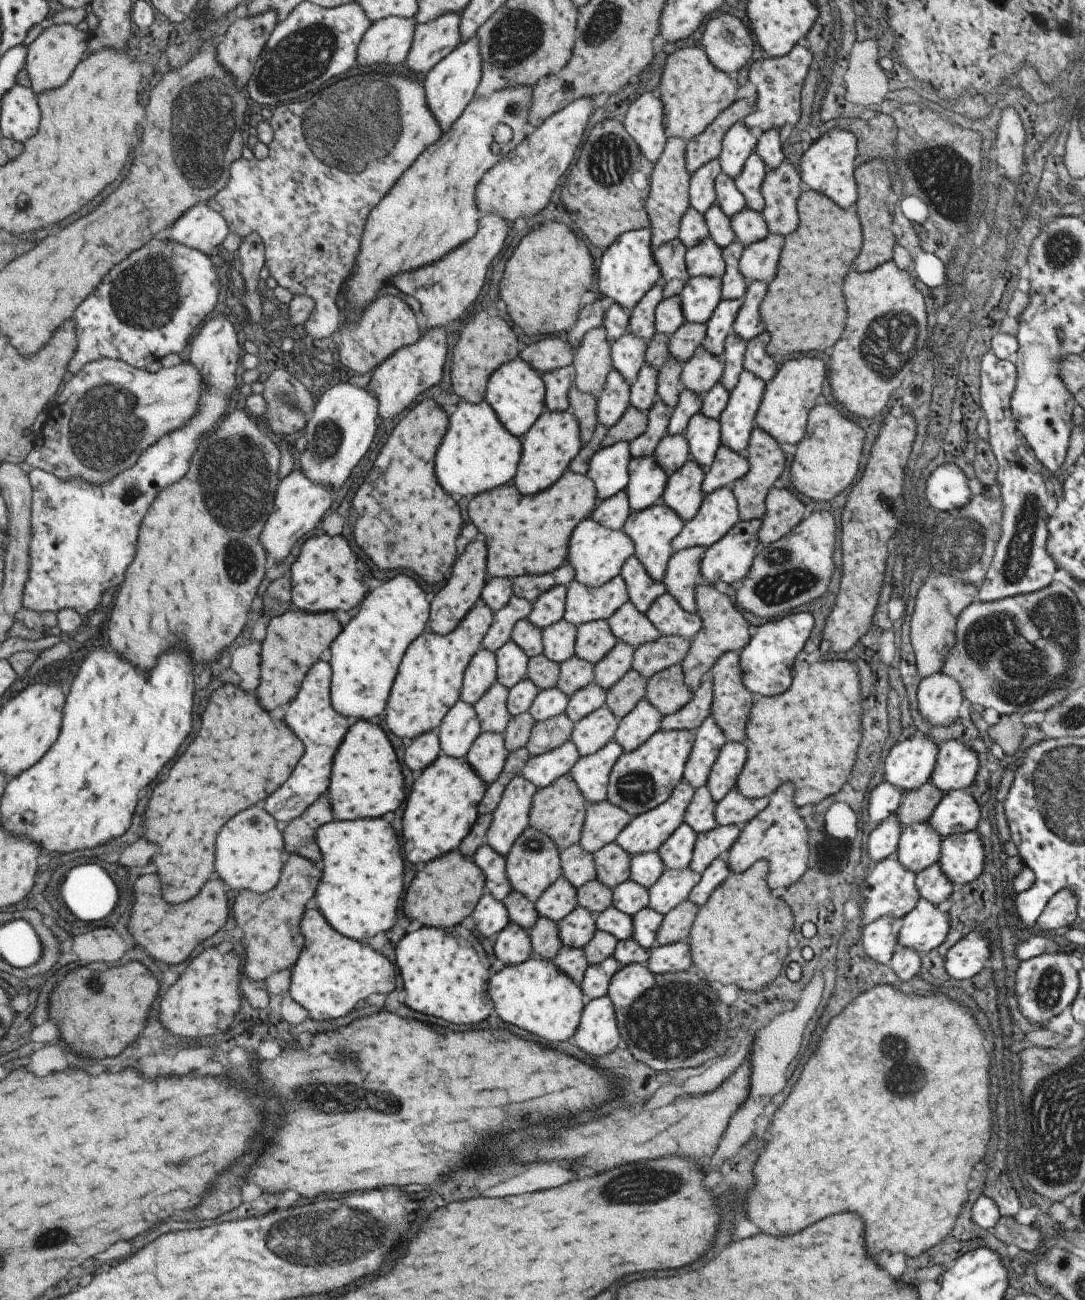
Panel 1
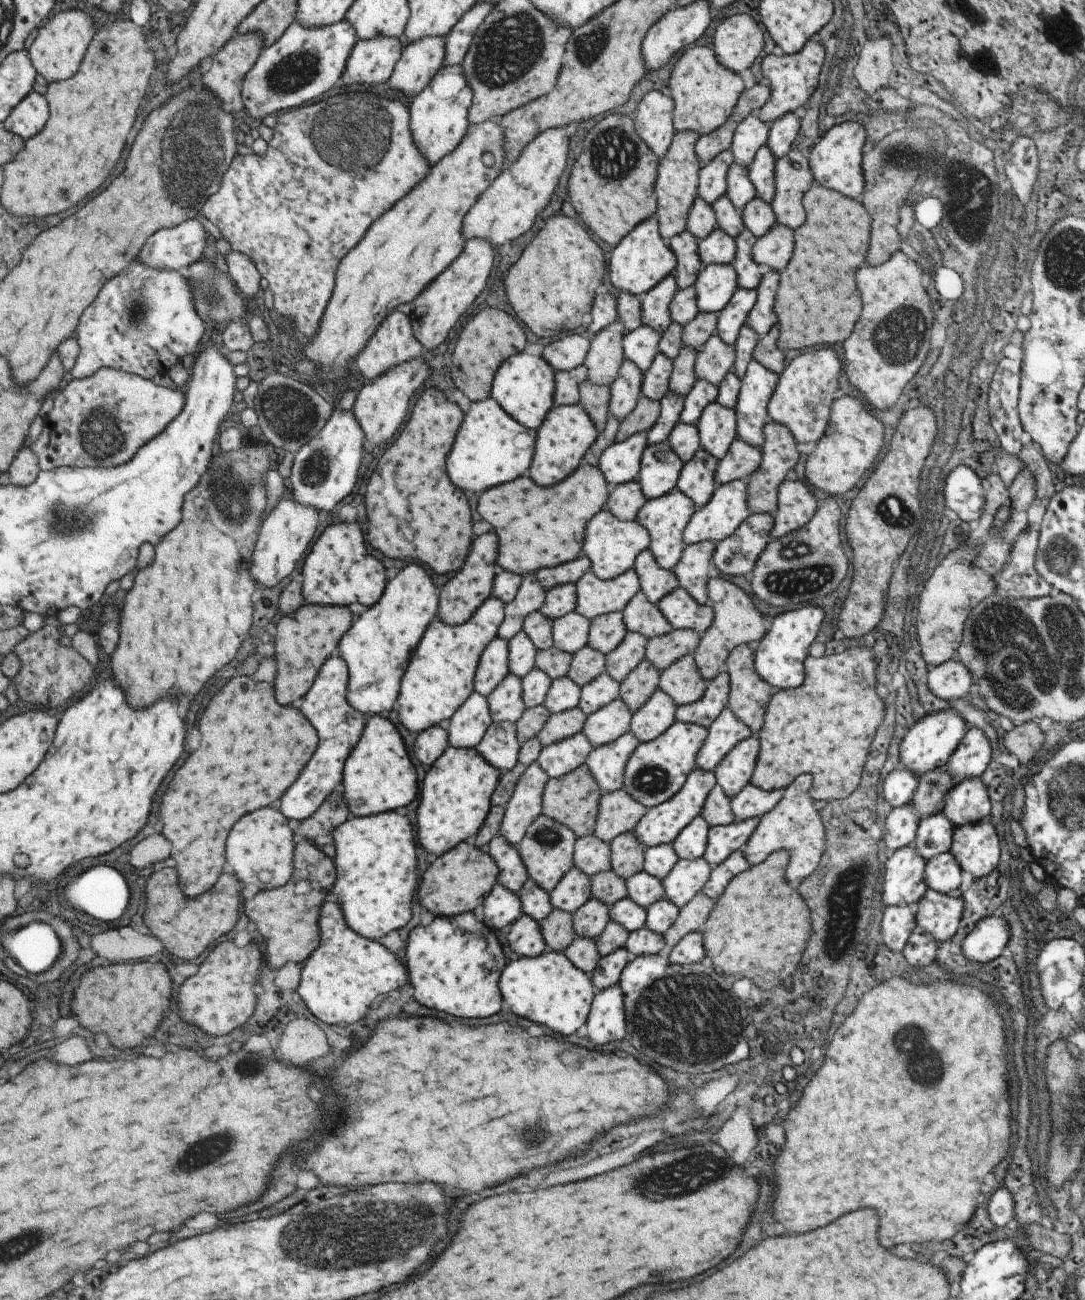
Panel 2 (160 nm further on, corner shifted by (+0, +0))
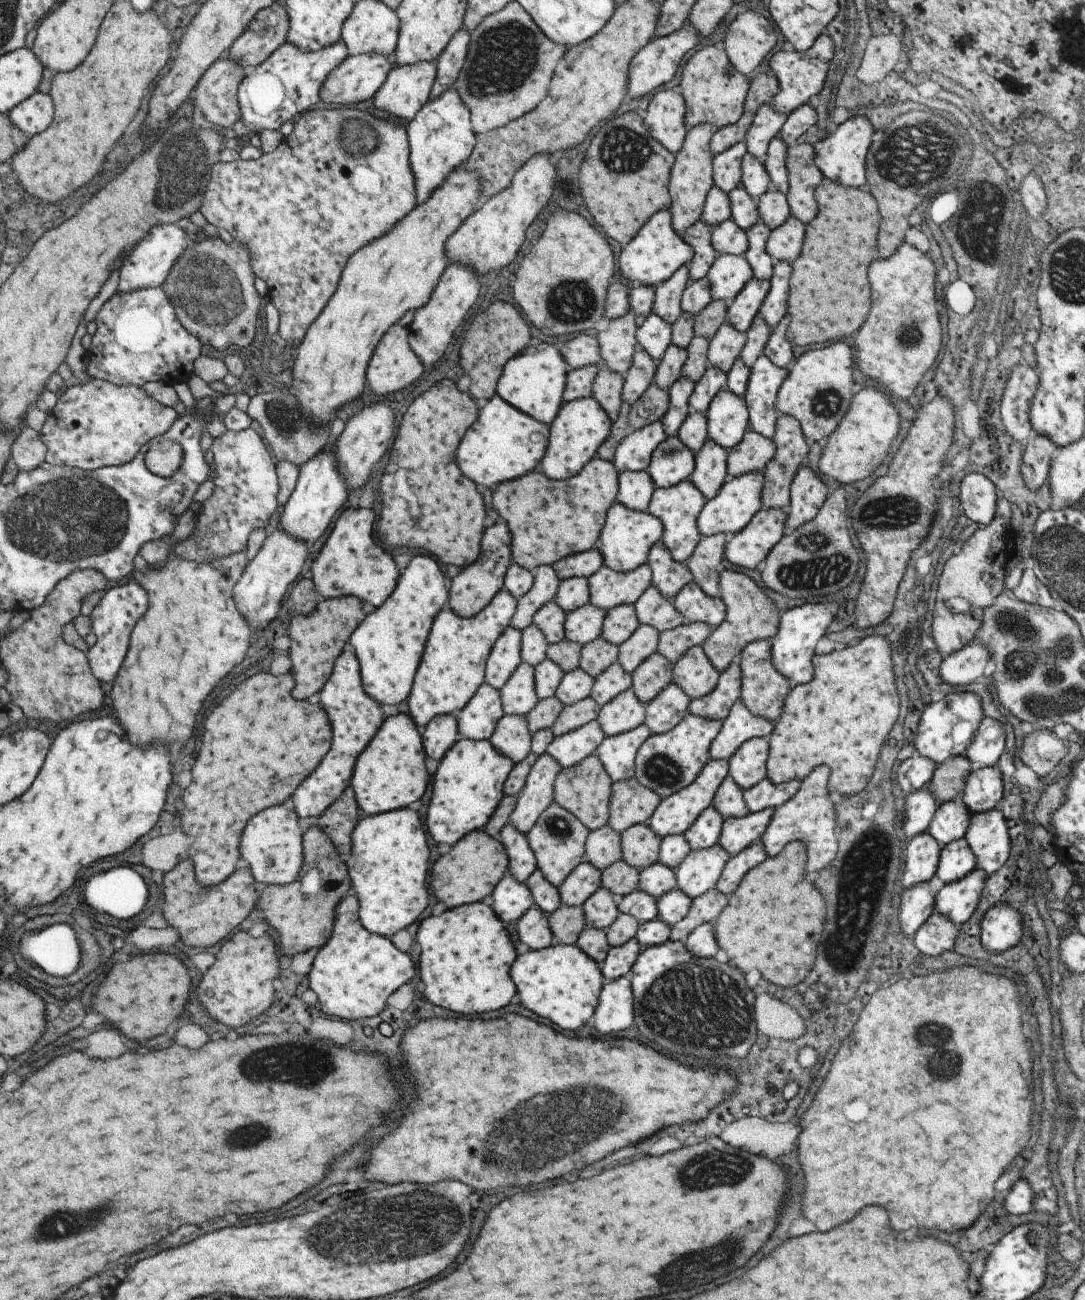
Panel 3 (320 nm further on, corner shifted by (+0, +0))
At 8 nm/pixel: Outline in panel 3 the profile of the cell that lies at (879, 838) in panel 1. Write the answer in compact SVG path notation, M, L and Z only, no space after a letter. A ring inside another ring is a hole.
M926 787L907 794L903 804L905 811L903 832L905 836L911 838L916 834L926 832L938 806L936 798Z

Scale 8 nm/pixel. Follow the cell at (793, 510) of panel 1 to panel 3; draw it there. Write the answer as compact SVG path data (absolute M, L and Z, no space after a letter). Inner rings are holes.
M801 464L789 487L789 504L785 507L785 528L795 530L811 520L827 498L825 484L807 467Z

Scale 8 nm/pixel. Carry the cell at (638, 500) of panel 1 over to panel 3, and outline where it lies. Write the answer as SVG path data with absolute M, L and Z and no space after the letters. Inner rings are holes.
M667 438L652 452L646 473L655 488L667 488L688 478L694 469L694 453L677 438Z

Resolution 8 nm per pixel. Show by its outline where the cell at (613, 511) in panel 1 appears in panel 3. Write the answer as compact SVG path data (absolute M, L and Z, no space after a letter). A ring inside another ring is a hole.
M623 471L618 474L615 502L631 510L645 511L654 490L653 481L646 471Z

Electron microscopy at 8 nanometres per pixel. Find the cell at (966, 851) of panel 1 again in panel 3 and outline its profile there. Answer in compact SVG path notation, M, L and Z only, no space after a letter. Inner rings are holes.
M995 806L984 813L971 814L963 836L976 858L976 868L987 875L1006 863L1010 851L1007 824L999 809Z

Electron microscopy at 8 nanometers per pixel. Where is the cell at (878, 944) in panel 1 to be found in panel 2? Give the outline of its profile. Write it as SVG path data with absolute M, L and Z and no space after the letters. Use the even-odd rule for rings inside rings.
M887 905L880 916L881 936L887 948L901 951L909 935L916 930L916 920L907 905Z

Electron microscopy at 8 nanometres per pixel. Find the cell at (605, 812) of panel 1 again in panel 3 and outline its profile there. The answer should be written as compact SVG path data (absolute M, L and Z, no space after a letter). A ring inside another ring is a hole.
M635 777L614 782L611 787L611 796L608 804L609 812L606 823L615 832L622 833L629 826L641 823L645 824L659 803L660 798L646 786L640 785Z

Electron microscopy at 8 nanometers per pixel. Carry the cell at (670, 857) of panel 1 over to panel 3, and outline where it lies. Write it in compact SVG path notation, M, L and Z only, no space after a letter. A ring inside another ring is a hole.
M713 805L704 808L682 833L690 850L706 849L717 843L723 821L724 818Z

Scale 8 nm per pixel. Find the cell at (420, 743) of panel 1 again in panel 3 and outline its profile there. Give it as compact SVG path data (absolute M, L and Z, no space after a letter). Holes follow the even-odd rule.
M445 713L430 718L420 737L425 759L440 761L447 749L459 738L454 715Z

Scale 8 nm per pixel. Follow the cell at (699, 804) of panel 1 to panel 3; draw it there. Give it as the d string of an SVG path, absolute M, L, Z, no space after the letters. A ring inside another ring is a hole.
M727 774L717 787L712 798L712 804L723 818L742 817L749 813L742 792L732 778Z

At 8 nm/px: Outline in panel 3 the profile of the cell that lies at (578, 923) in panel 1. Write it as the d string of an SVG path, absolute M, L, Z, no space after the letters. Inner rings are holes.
M600 886L581 906L586 927L605 930L620 913L616 903L611 892Z

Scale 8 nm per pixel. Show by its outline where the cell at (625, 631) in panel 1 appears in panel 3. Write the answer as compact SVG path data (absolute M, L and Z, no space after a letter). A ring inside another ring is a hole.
M651 584L632 605L640 624L652 626L659 633L687 622L686 618L675 610L671 600L659 594Z

